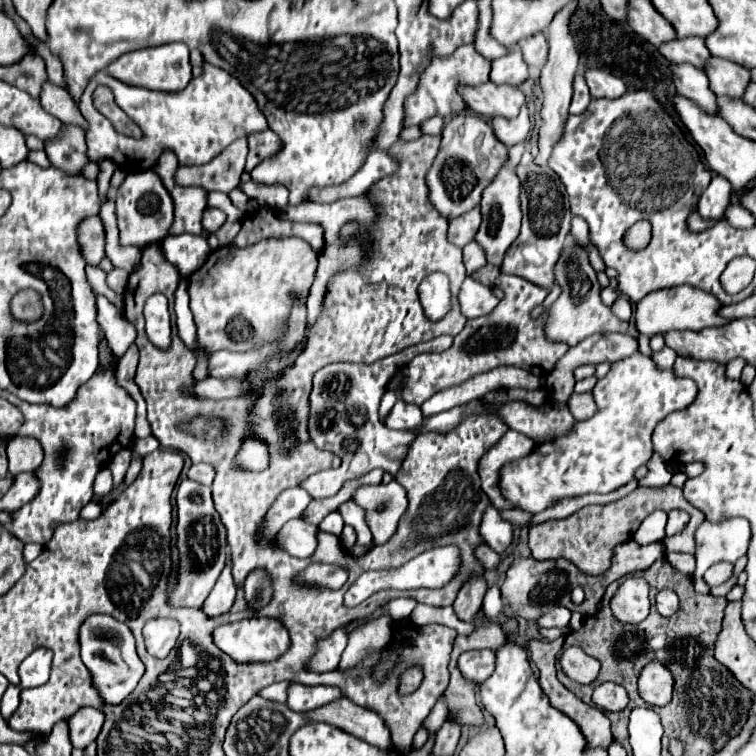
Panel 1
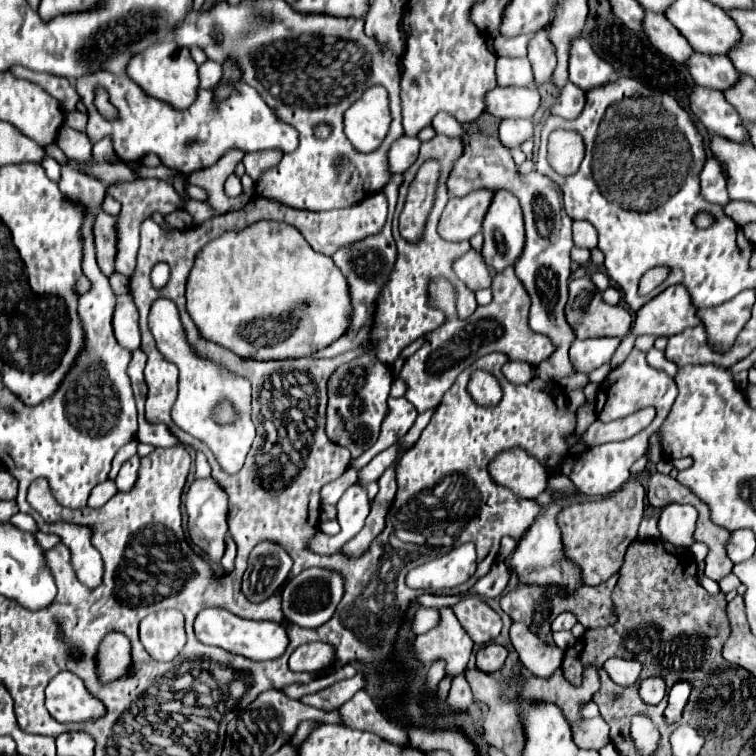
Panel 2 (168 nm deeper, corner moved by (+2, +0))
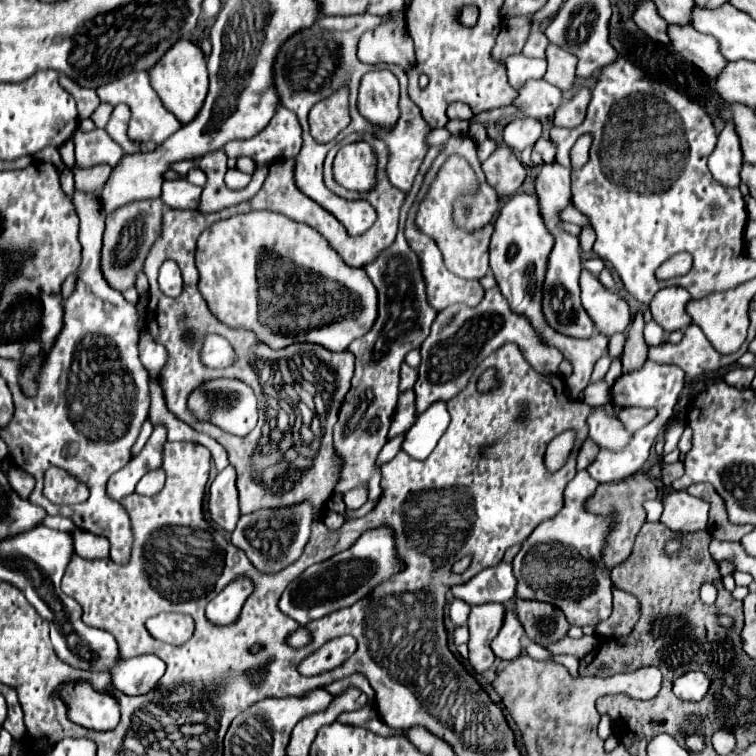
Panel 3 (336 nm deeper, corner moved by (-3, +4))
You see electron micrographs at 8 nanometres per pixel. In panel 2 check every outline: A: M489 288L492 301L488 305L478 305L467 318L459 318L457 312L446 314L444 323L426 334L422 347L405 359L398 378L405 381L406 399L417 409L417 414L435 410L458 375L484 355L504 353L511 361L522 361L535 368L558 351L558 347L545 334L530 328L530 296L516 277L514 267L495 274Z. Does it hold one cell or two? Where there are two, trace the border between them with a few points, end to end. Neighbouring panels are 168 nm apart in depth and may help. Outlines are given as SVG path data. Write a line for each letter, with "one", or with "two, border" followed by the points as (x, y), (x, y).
A: one

